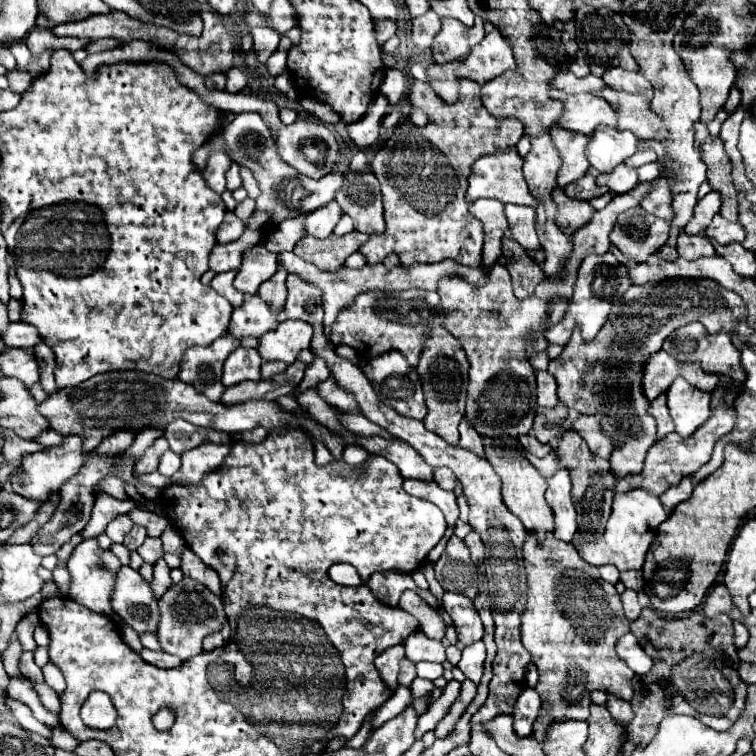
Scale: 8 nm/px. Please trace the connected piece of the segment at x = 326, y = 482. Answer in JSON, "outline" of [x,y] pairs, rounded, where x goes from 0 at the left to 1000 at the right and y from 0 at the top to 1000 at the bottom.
{"outline":[[[380,569],[372,574],[356,571],[343,587],[313,582],[295,614],[284,624],[276,624],[269,638],[258,643],[226,640],[216,646],[213,656],[221,656],[218,680],[237,698],[250,725],[290,759],[300,817],[319,812],[324,802],[353,802],[369,810],[403,812],[403,817],[414,817],[414,823],[430,833],[430,844],[435,844],[440,862],[451,865],[451,881],[456,881],[451,950],[446,950],[446,960],[440,960],[430,976],[398,987],[398,997],[422,997],[438,976],[470,974],[480,960],[483,947],[499,939],[520,918],[520,913],[504,899],[493,873],[499,865],[530,852],[544,836],[549,836],[552,820],[536,807],[499,796],[483,772],[475,778],[443,772],[435,765],[438,743],[459,743],[470,749],[480,770],[501,757],[499,743],[504,746],[504,754],[545,758],[563,742],[567,728],[589,706],[591,693],[583,675],[570,664],[538,653],[525,616],[501,601],[491,601],[483,614],[472,616],[454,608],[440,608],[435,616],[419,616],[417,590],[398,569]]]}

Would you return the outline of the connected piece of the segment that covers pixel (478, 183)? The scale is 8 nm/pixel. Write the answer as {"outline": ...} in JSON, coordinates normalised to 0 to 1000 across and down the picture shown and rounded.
{"outline":[[[671,193],[671,196],[660,196],[652,204],[639,204],[636,209],[631,209],[623,220],[623,230],[620,230],[620,249],[618,249],[618,267],[626,267],[631,262],[657,262],[665,270],[687,270],[687,272],[710,272],[713,267],[705,262],[705,257],[700,257],[700,249],[692,238],[692,209],[687,206],[681,193]]]}

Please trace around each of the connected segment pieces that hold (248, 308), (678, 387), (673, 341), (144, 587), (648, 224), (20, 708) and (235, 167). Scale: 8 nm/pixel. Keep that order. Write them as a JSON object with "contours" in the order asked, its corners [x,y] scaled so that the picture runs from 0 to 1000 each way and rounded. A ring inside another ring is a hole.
{"contours":[[[[329,392],[321,405],[308,410],[303,439],[311,447],[327,447],[327,444],[348,444],[353,437],[361,437],[369,423],[358,410],[353,410],[351,399],[345,399],[340,392]]],[[[896,500],[890,511],[882,516],[885,545],[893,558],[893,571],[901,579],[911,579],[938,553],[938,529],[938,519],[917,513],[903,500]]],[[[914,426],[901,434],[896,434],[877,455],[877,463],[890,468],[893,474],[909,476],[909,479],[925,479],[935,495],[962,495],[972,505],[985,505],[985,487],[980,481],[980,466],[970,458],[967,444],[959,439],[938,442],[927,426]]],[[[160,749],[152,765],[147,802],[152,812],[184,839],[208,833],[208,823],[210,823],[208,794],[200,783],[200,775],[187,765],[181,754],[171,749]],[[200,815],[208,815],[208,817],[200,817]]],[[[848,272],[819,283],[811,310],[806,310],[808,323],[816,325],[827,341],[840,347],[853,347],[866,336],[885,315],[885,296],[864,283],[848,278]]],[[[7,923],[7,931],[12,934],[17,950],[22,952],[22,958],[25,958],[28,963],[33,963],[33,966],[38,966],[38,968],[49,968],[49,971],[65,976],[67,966],[65,966],[60,958],[54,958],[52,952],[44,950],[38,934],[33,934],[30,929],[22,929],[22,926],[17,926],[17,923]]],[[[306,217],[303,225],[298,228],[298,235],[300,235],[300,251],[311,251],[319,246],[319,233],[316,233],[316,217]]]]}

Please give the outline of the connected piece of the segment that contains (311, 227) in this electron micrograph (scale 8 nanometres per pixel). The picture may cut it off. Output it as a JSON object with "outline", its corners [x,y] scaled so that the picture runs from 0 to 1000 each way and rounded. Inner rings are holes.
{"outline":[[[435,267],[425,278],[414,278],[414,283],[403,286],[403,310],[411,310],[417,315],[433,315],[448,288],[451,275],[446,272],[446,267]]]}

